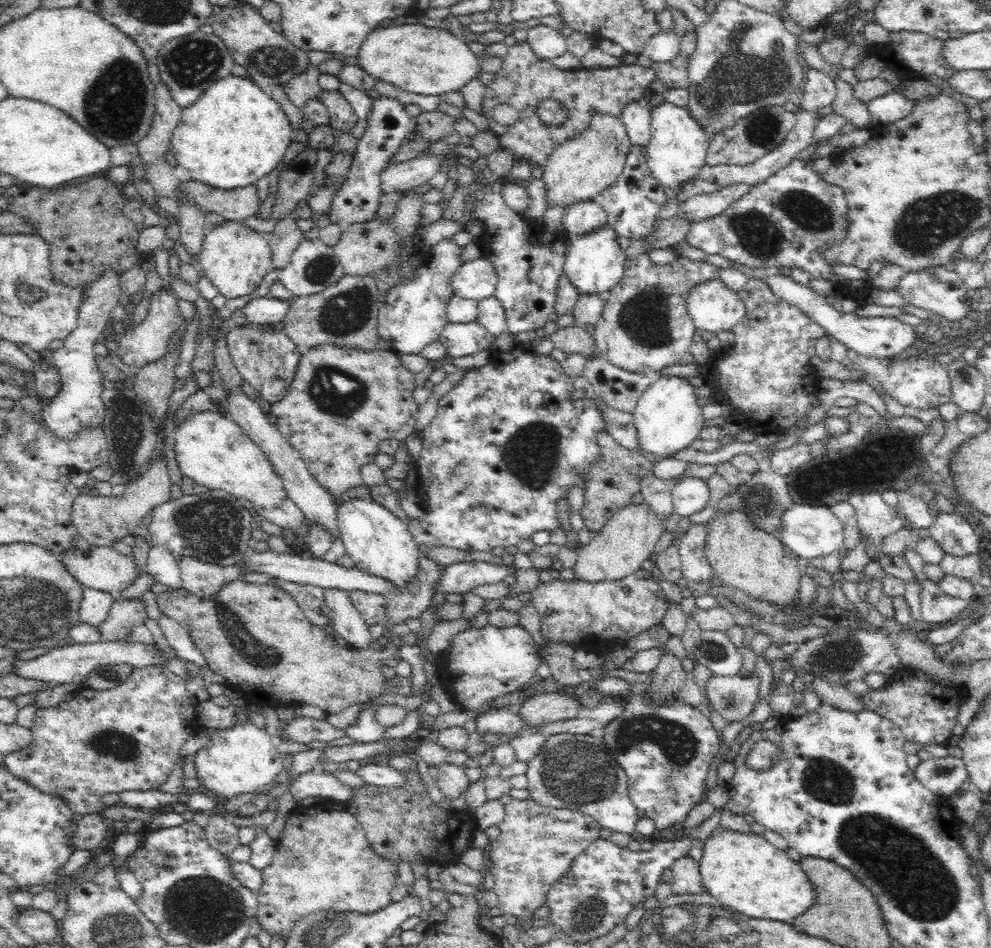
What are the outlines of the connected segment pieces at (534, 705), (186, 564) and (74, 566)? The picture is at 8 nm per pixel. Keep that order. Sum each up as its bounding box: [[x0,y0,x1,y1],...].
[[519,689,583,726],[179,556,227,596],[60,546,144,596]]

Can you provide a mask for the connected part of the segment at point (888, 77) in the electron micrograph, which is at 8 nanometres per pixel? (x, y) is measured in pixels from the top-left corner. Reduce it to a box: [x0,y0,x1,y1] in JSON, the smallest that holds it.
[853,31,957,90]

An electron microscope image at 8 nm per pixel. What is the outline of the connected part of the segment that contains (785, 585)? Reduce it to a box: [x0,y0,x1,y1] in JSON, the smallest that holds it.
[706,511,803,610]

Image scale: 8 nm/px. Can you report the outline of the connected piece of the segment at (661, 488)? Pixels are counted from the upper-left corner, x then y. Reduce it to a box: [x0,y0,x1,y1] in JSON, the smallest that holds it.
[640,470,673,518]

